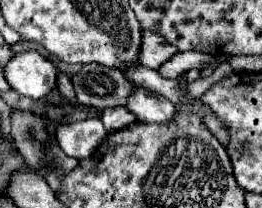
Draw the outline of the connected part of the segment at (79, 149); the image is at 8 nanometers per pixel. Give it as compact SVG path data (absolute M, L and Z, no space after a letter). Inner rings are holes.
M99 117L85 121L61 121L55 125L55 137L61 149L75 159L85 159L103 141L107 129Z

